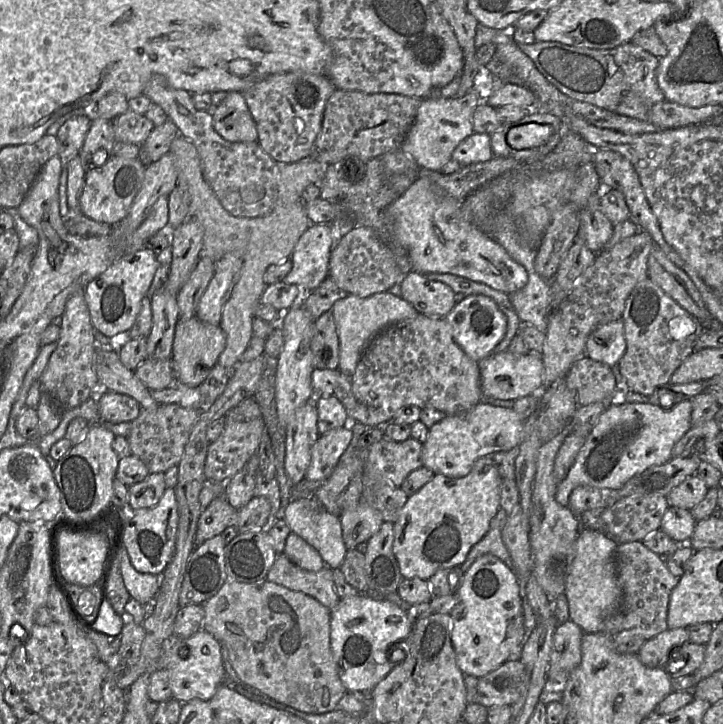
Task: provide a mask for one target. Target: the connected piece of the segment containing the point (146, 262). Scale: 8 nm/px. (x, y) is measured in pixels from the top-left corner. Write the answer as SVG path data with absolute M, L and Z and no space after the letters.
M143 247L119 255L107 269L85 287L85 299L95 331L114 337L130 330L141 310L142 299L148 296L159 262L157 253Z

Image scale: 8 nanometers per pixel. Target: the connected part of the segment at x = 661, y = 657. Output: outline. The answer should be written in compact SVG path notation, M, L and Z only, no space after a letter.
M686 628L666 629L645 641L638 652L639 660L647 667L665 667L670 657L688 642Z

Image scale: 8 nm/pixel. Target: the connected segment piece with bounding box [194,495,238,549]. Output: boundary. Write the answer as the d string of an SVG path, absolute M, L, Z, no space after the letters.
M224 495L212 500L199 517L194 549L211 537L221 534L231 524L236 526L237 512L238 509L232 507Z

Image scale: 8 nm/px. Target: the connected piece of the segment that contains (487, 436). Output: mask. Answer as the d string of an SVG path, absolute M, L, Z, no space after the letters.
M482 400L465 413L448 415L430 427L427 440L422 445L423 467L450 478L464 477L471 471L477 459L517 447L522 439L523 428L524 419L512 408L494 406Z

